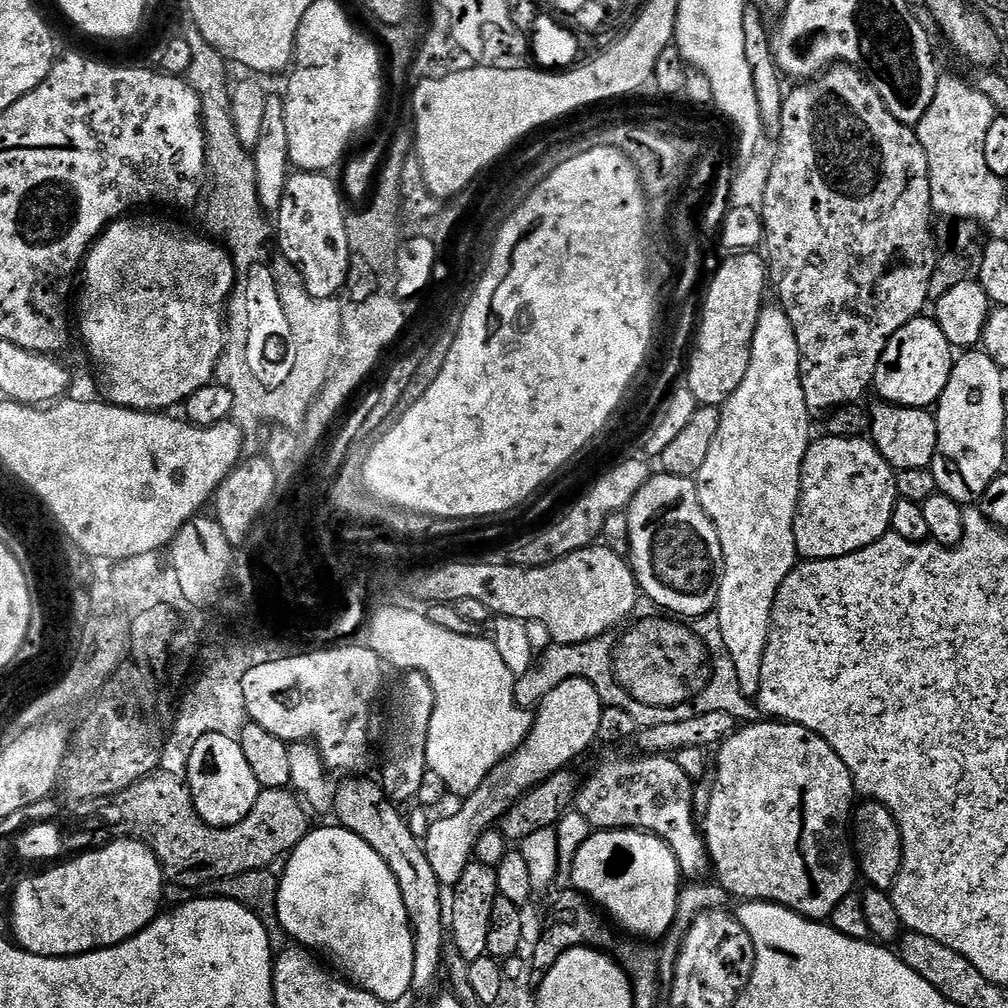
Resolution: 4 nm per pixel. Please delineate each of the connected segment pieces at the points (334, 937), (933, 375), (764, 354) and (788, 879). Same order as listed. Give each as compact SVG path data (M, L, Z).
M339 826L313 827L308 836L298 842L286 863L288 865L284 868L284 876L282 872L279 877L278 894L278 918L285 933L297 945L313 953L321 952L322 955L329 956L333 964L331 967L337 973L343 974L363 992L374 994L374 998L381 1000L384 1005L392 1006L404 995L409 995L414 978L412 927L408 925L406 906L402 906L398 882L394 882L390 866L386 866L386 862L378 858L374 846L358 838L358 834Z
M917 318L902 325L890 338L886 350L882 350L874 377L874 388L880 391L881 401L902 408L931 409L942 390L946 390L954 363L954 349L935 319L924 319Z
M765 306L760 310L758 326L754 330L752 349L750 350L750 366L746 370L746 378L742 378L738 390L734 390L731 398L720 408L718 434L714 437L714 442L710 446L710 455L706 457L706 462L702 466L702 470L698 470L698 474L694 477L696 489L698 490L698 498L702 502L702 510L706 510L710 522L714 522L714 526L718 530L718 542L722 542L724 567L720 573L720 589L718 590L714 615L718 626L722 630L723 651L734 662L734 667L738 674L738 684L741 687L741 694L745 698L759 697L760 683L762 682L762 658L768 645L768 634L772 631L772 607L776 601L776 592L782 586L782 582L786 582L786 578L798 563L796 543L794 542L794 518L796 517L798 502L800 501L800 471L802 470L802 462L806 458L806 450L814 436L811 419L813 420L813 417L806 406L806 394L802 394L800 351L798 350L798 342L794 334L794 326L790 322L790 318L784 313L783 308L779 306L773 306L773 308Z
M755 722L737 727L736 731L719 745L716 754L716 760L714 756L716 781L712 784L712 797L708 800L708 809L705 810L704 816L702 812L702 835L708 848L708 859L714 876L716 872L715 879L737 901L764 900L768 904L781 904L782 907L797 912L799 916L804 916L808 920L827 921L835 907L843 899L853 895L852 887L855 886L856 880L858 884L858 869L850 839L850 825L854 820L854 803L852 804L854 789L850 770L846 770L846 762L842 762L842 758L834 754L832 747L821 736L802 726L787 722Z

